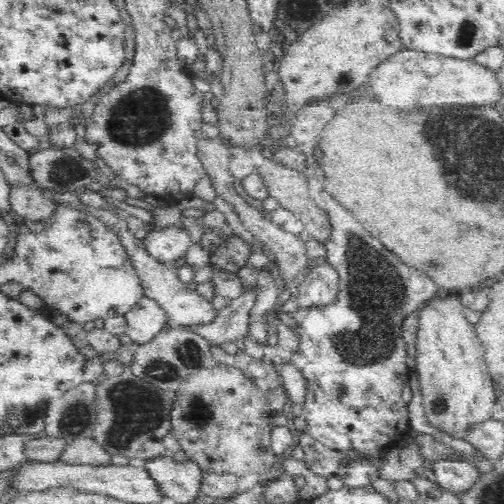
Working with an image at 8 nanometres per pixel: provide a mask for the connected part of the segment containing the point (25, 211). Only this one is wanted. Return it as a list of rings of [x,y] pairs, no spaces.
[[[11,184],[10,196],[14,213],[22,216],[25,221],[44,220],[55,209],[54,200],[32,185]]]

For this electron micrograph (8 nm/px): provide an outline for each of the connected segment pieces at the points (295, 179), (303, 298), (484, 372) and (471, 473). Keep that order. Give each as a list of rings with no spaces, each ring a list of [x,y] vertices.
[[[258,156],[257,173],[260,175],[269,196],[276,198],[280,207],[291,210],[306,226],[310,238],[325,243],[330,239],[331,224],[328,215],[310,198],[309,184],[304,171],[297,171],[274,161],[269,156]]]
[[[327,261],[314,267],[300,283],[298,305],[312,315],[314,308],[334,303],[339,294],[338,274]]]
[[[458,291],[444,298],[431,298],[417,312],[415,371],[418,372],[425,416],[432,427],[462,439],[473,424],[491,417],[498,401],[482,339],[476,331],[477,326],[464,316]]]
[[[440,460],[432,468],[435,482],[457,496],[470,488],[481,475],[478,468],[464,460]]]

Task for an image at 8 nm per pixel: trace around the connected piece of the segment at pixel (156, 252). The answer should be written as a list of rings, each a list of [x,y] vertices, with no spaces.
[[[175,224],[158,230],[153,228],[143,239],[143,244],[152,259],[166,265],[185,256],[193,243],[190,234]]]

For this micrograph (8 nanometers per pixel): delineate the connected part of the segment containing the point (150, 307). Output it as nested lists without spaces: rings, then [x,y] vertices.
[[[142,297],[124,316],[127,322],[124,333],[139,345],[150,342],[169,322],[165,309],[150,297]]]

